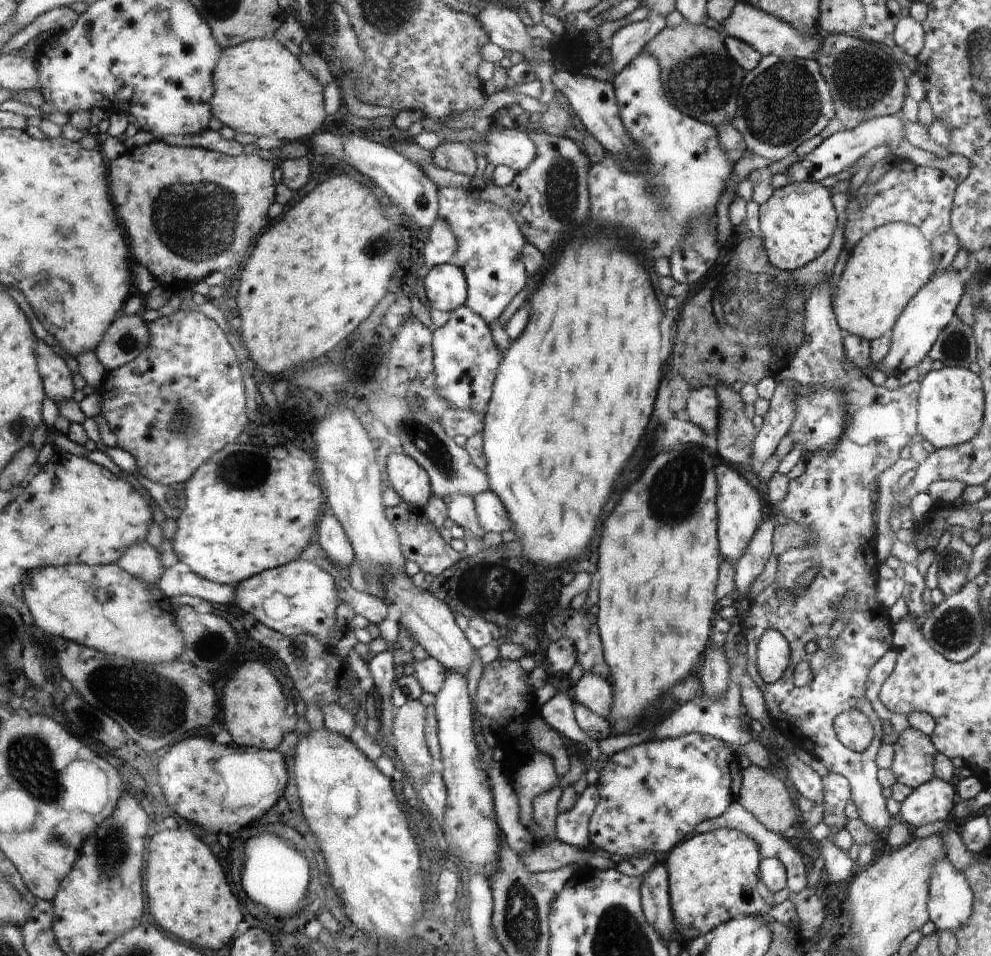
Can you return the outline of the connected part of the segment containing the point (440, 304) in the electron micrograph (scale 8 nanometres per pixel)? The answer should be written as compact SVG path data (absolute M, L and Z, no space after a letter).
M442 263L433 266L421 279L425 289L423 299L430 308L452 312L467 302L466 274L458 265Z

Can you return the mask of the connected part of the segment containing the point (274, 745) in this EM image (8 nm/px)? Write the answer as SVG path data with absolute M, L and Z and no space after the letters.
M247 662L244 668L238 668L238 674L226 684L224 692L223 706L228 720L226 726L232 732L232 740L240 746L276 751L285 734L280 728L280 718L285 714L286 698L268 665Z

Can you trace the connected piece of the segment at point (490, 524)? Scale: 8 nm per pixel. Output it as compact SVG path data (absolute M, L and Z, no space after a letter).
M491 490L480 493L473 498L479 525L485 532L506 532L512 521L502 501Z

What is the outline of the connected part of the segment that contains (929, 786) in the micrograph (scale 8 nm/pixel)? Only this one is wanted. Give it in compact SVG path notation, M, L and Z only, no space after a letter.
M934 777L920 787L916 787L901 802L896 820L906 822L911 830L926 824L946 821L952 812L956 791L948 781Z

